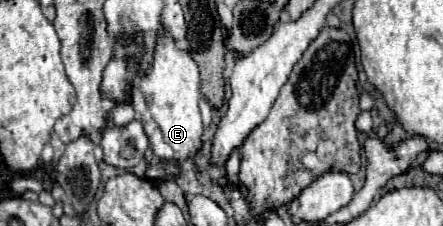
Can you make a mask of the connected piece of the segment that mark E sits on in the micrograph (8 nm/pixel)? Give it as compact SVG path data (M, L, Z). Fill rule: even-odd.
M160 34L154 50L154 62L146 76L136 78L132 86L132 106L136 118L144 124L150 148L160 160L194 158L202 148L202 120L200 120L200 76L198 66L190 54L182 54L172 38Z

